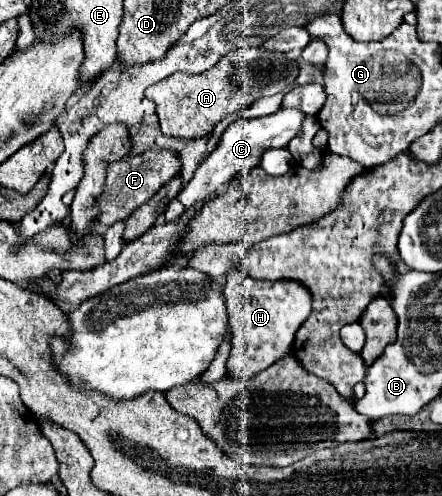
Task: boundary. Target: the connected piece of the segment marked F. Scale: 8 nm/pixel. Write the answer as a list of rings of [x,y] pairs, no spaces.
[[[160,149],[160,151],[146,151],[140,155],[130,155],[124,157],[108,167],[108,177],[106,177],[106,187],[104,193],[100,195],[100,225],[114,225],[118,221],[124,221],[136,211],[140,205],[144,205],[150,197],[158,193],[158,189],[168,183],[172,177],[176,177],[182,171],[180,157],[172,149]]]

